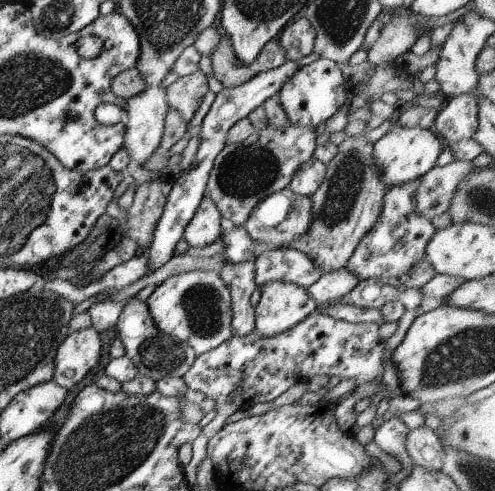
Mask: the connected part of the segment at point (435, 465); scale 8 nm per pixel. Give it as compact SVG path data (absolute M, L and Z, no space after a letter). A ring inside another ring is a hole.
M421 425L408 432L405 442L406 454L416 466L440 471L443 450L438 436L431 429Z

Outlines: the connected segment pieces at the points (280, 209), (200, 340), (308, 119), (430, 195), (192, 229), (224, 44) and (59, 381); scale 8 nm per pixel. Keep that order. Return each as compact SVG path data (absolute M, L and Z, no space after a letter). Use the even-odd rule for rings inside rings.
M288 187L267 196L251 210L244 223L247 235L268 249L287 249L291 242L303 237L310 230L312 201L309 197L292 194Z
M193 270L171 276L151 292L144 304L154 321L153 325L162 334L189 344L196 356L207 353L232 337L230 295L218 271Z
M319 57L311 64L298 68L288 80L285 80L277 93L278 102L289 124L311 129L337 112L344 104L348 89L349 86L343 80L337 64Z
M452 161L443 168L434 167L423 177L416 191L416 212L432 219L449 209L459 181L476 174L471 161Z
M204 196L184 229L182 239L189 247L207 246L219 237L220 222L220 215L215 204Z
M221 36L219 44L210 54L212 76L224 88L231 89L244 84L257 73L251 66L242 66L235 58L228 37Z
M92 327L71 331L53 358L52 382L65 390L79 383L98 362L100 348L99 336Z

